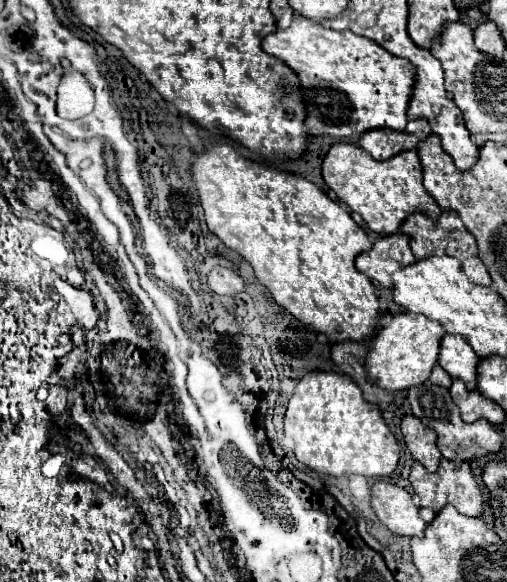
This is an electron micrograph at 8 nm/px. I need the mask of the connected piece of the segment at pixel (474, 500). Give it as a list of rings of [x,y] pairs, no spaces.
[[[442,458],[440,462],[440,468],[438,472],[430,474],[428,470],[424,470],[420,464],[414,464],[412,466],[412,472],[410,472],[410,482],[412,482],[412,488],[414,492],[418,494],[420,498],[420,506],[422,508],[432,508],[436,514],[446,506],[446,504],[452,504],[458,512],[462,512],[464,516],[474,516],[474,518],[480,518],[484,514],[484,500],[482,500],[482,490],[476,482],[476,478],[472,476],[472,470],[468,464],[462,464],[462,466],[456,466],[454,462]]]

